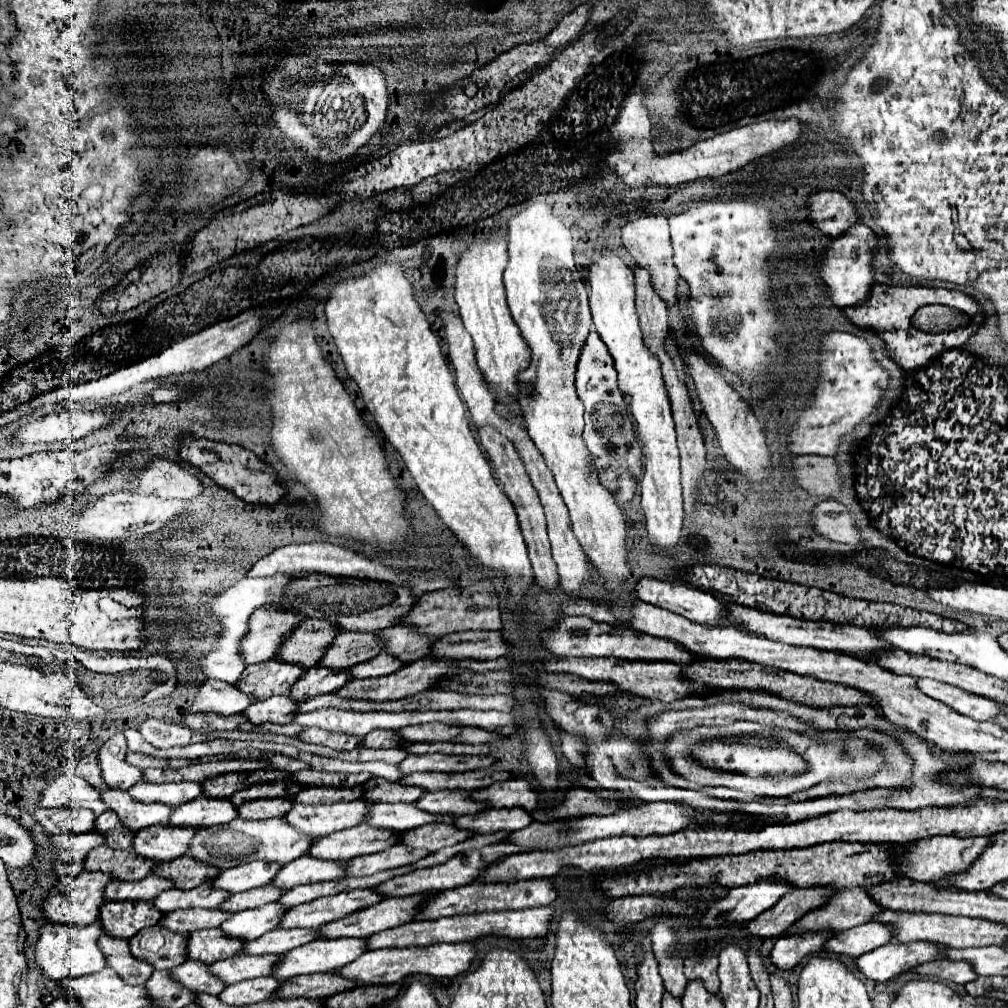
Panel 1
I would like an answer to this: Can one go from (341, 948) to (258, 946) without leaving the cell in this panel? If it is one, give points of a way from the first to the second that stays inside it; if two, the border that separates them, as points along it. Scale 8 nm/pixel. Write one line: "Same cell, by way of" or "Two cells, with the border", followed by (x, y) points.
Two cells, with the border (281, 956), (283, 954), (289, 953), (290, 951), (292, 951), (292, 949), (297, 949), (298, 947), (310, 944), (312, 941), (317, 941), (323, 938)

